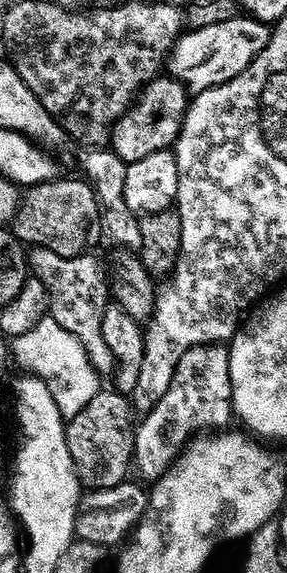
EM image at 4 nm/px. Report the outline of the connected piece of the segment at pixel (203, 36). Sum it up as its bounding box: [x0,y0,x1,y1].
[164,17,271,93]

